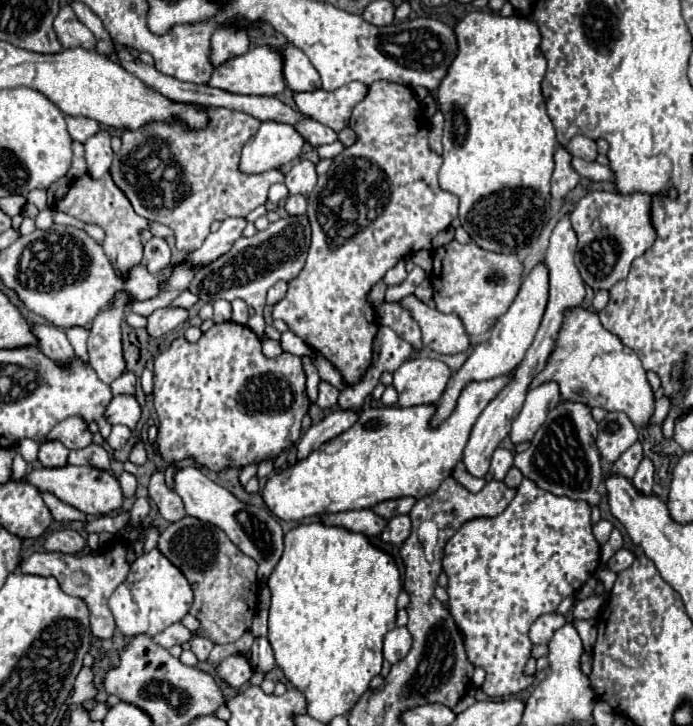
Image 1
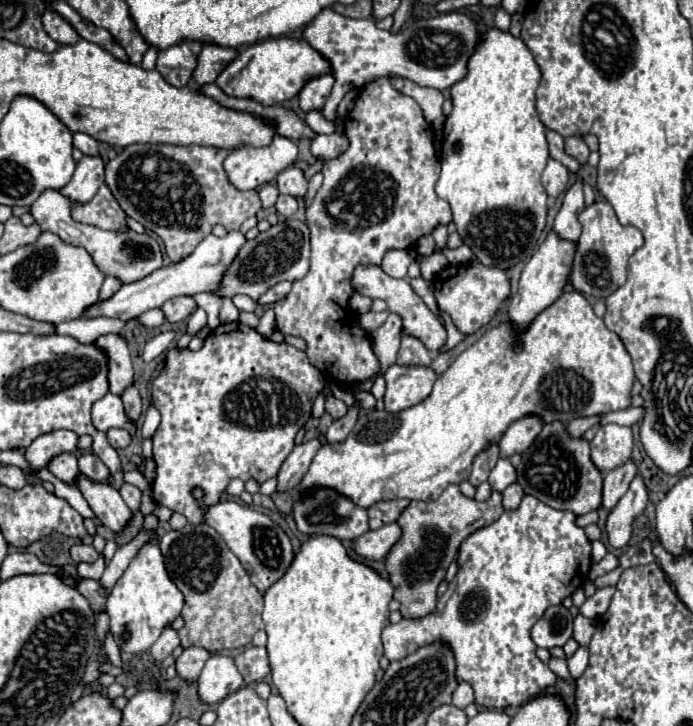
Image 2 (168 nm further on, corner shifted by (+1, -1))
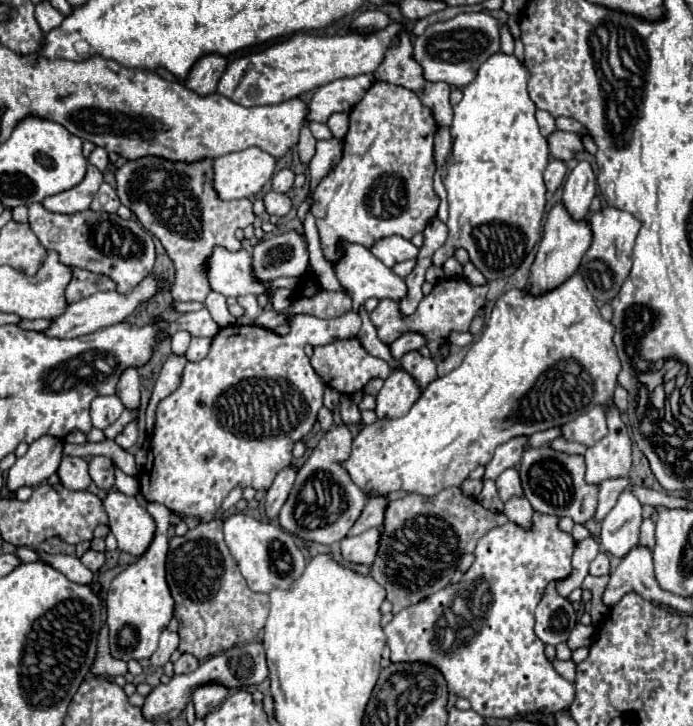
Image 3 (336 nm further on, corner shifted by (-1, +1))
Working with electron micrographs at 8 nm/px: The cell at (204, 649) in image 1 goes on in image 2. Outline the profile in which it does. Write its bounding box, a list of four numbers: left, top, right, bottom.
[176,647,210,683]

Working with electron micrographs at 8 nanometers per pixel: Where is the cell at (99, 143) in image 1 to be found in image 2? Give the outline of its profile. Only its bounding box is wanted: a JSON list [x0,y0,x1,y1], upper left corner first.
[60,155,104,203]

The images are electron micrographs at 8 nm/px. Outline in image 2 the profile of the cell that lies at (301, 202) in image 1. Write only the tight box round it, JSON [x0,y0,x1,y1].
[274,195,298,217]

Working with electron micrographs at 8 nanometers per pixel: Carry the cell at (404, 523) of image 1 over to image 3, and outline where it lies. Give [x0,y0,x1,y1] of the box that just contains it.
[340,527,382,565]

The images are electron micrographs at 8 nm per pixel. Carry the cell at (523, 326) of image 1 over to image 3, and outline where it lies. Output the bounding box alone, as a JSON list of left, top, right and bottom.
[526,203,592,297]

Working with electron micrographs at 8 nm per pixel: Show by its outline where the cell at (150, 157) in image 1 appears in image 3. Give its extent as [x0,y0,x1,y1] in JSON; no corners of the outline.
[116,157,254,301]

